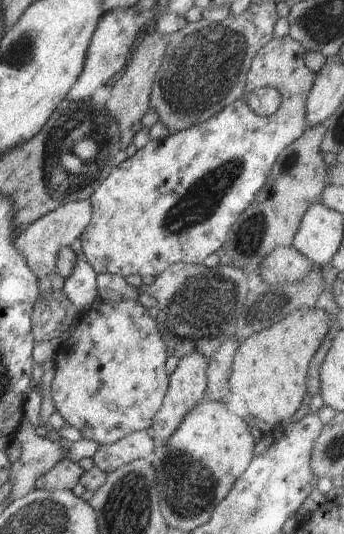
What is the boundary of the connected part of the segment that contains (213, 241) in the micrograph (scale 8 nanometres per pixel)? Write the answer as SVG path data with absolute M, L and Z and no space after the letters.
M289 36L273 38L251 62L245 95L260 88L275 88L281 96L281 104L275 114L259 116L249 108L244 98L240 98L201 124L170 133L166 138L149 140L132 158L128 157L119 166L112 167L109 176L90 197L92 215L80 237L85 260L99 277L104 273L115 273L122 277L139 274L156 278L168 266L179 262L201 264L223 246L233 222L255 202L259 190L265 186L279 154L306 128L306 100L315 73L305 64L305 52L303 46Z

